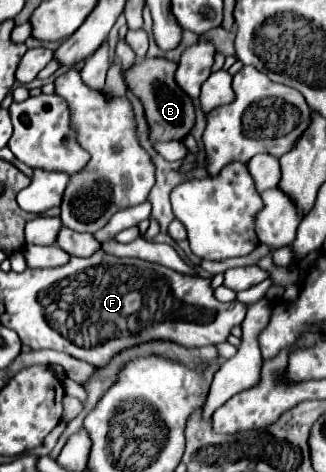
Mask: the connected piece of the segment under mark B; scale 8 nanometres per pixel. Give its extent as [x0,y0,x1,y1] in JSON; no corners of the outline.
[122,58,194,142]

